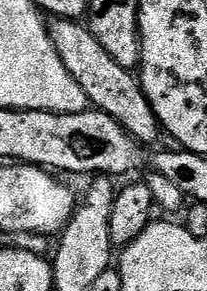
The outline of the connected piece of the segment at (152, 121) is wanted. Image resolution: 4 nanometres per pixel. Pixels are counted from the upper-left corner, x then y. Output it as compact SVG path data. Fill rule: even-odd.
M54 18L49 21L48 27L52 42L56 46L56 54L60 54L60 62L64 62L68 74L76 78L87 101L97 111L114 118L127 134L141 145L149 146L148 144L154 143L158 136L161 137L161 124L144 94L139 77L131 69L120 66L120 62L111 58L108 50L104 50L104 46L96 42L85 23Z

